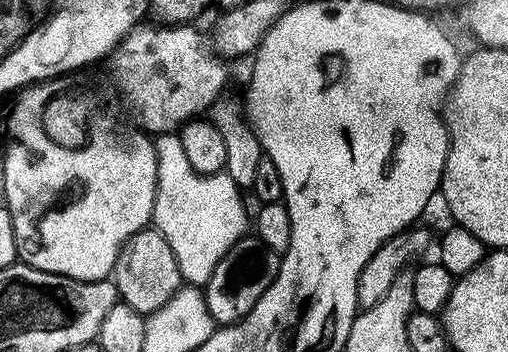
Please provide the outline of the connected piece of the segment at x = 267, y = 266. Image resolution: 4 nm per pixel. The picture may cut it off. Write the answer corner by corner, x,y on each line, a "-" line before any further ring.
255,236
239,238
230,248
230,252
226,252
222,260
218,260
214,272
210,272
210,280
202,287
213,323
220,326
231,326
232,323
245,318
250,308
258,304
262,292
270,288
274,276
278,276
280,259
281,255
266,248
266,244
262,244
260,238

